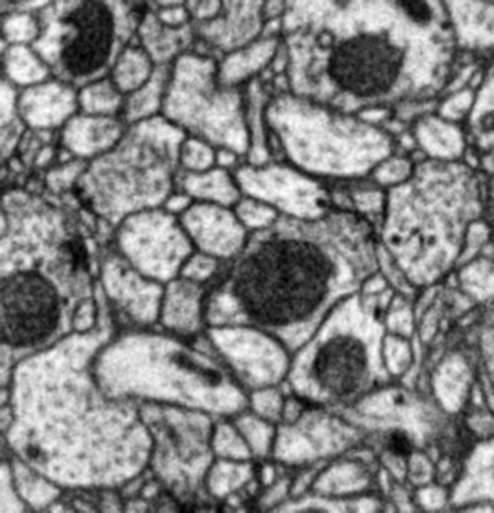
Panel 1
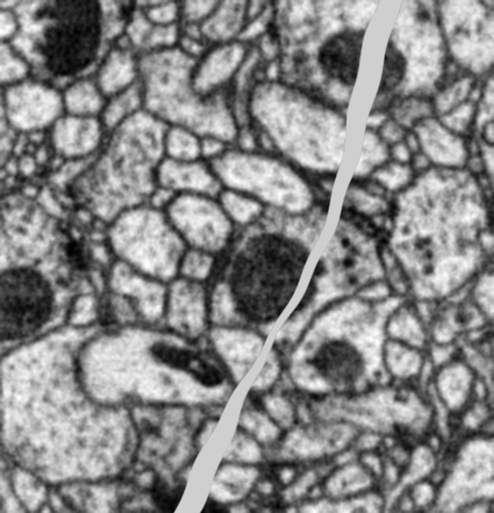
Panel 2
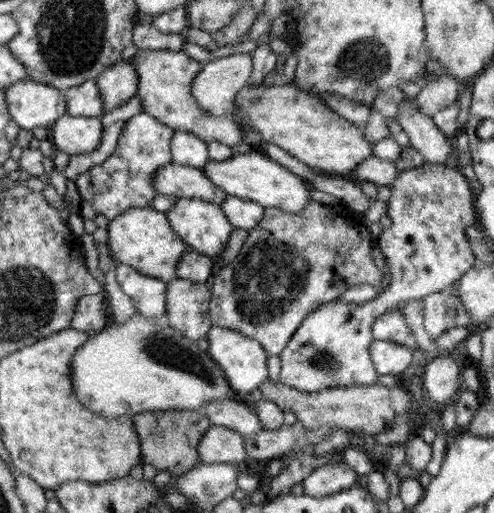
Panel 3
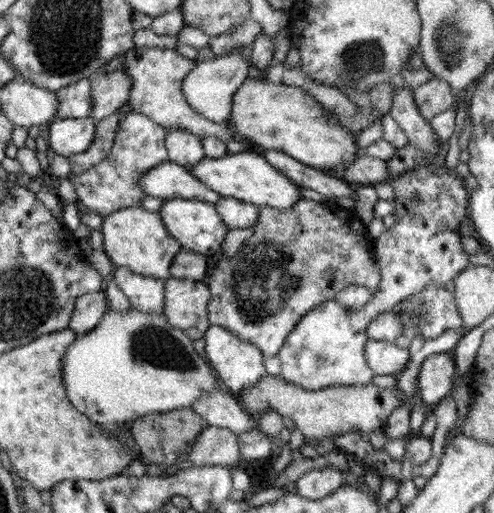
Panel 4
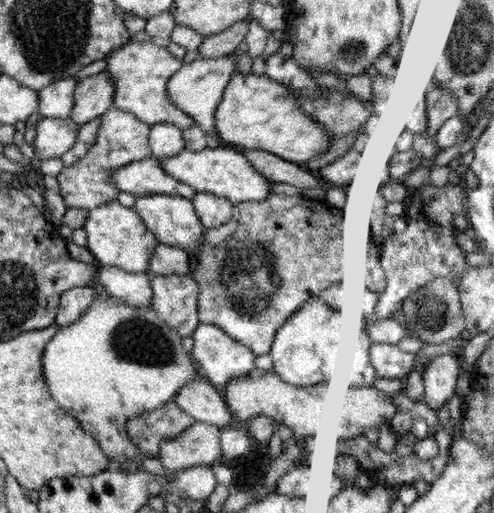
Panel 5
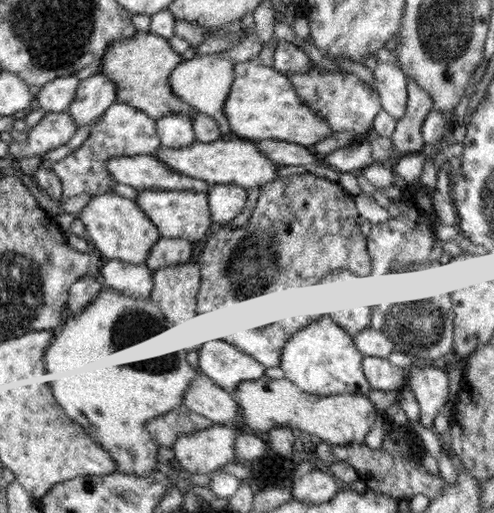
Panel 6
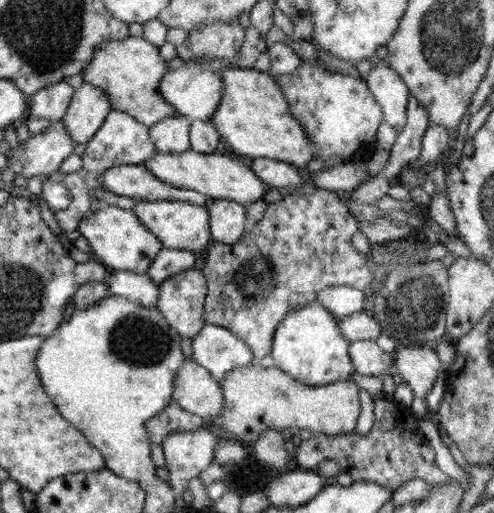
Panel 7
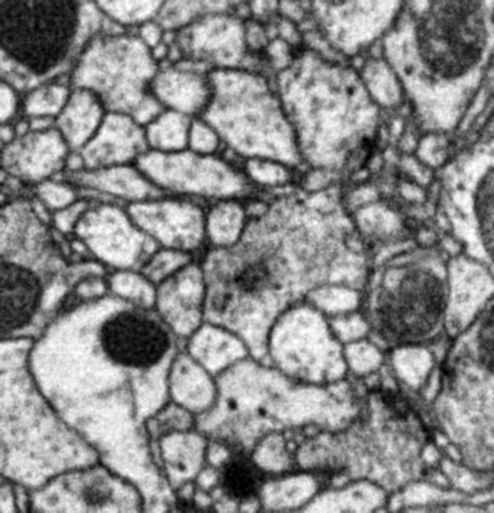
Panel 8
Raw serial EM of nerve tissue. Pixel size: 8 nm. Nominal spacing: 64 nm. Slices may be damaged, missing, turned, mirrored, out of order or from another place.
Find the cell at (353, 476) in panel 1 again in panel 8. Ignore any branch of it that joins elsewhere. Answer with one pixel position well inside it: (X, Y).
(284, 494)

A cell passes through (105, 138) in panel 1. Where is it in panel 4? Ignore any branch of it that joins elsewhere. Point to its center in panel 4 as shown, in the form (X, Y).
(69, 137)

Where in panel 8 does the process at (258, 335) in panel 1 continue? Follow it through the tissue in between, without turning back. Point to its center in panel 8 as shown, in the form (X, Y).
(214, 348)

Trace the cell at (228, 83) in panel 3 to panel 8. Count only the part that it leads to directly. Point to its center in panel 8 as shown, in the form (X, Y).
(189, 93)

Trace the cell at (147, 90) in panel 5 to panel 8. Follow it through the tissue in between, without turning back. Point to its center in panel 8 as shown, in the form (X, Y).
(119, 69)

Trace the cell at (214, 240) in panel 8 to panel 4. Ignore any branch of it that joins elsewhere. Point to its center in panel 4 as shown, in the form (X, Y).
(237, 214)

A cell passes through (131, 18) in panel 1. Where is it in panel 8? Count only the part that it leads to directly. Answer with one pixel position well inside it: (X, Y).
(44, 15)

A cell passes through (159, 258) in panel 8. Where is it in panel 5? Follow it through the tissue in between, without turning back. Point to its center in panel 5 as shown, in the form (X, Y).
(167, 260)

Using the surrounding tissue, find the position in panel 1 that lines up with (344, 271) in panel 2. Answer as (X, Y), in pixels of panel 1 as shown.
(345, 269)

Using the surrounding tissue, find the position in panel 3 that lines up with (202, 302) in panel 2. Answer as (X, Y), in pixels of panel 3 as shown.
(205, 303)

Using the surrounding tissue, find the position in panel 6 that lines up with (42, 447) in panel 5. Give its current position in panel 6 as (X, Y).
(51, 453)

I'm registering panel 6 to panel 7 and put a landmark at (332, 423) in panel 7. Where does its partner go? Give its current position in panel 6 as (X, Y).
(342, 430)

